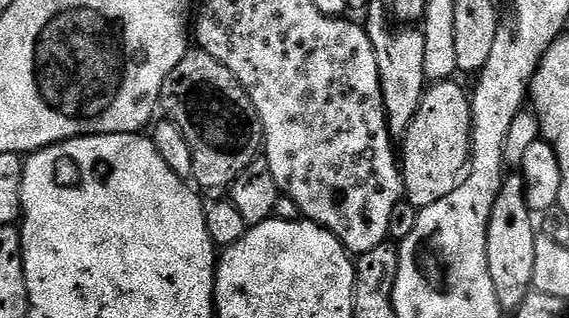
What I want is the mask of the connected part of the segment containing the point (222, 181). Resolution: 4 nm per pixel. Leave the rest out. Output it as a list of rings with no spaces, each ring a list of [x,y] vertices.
[[[200,50],[186,52],[161,91],[161,99],[165,102],[177,100],[180,96],[185,99],[186,116],[185,120],[181,118],[176,123],[191,146],[192,183],[206,197],[224,197],[251,162],[262,155],[259,114],[249,95],[239,86],[235,74],[231,74],[223,62]]]

